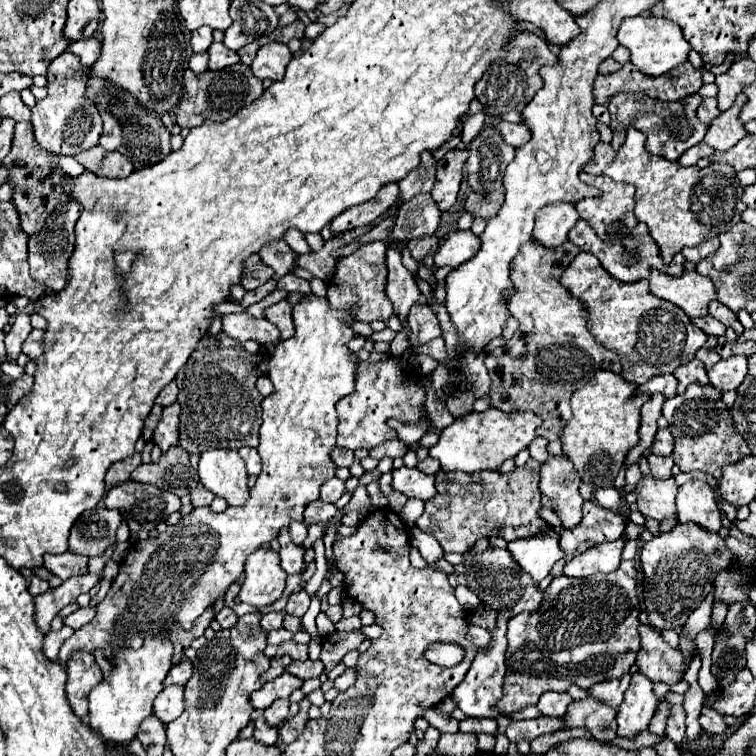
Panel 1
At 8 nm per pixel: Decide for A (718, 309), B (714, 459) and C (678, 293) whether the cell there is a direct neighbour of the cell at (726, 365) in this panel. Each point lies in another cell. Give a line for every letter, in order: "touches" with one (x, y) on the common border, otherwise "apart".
A: apart
B: touches (714, 387)
C: apart

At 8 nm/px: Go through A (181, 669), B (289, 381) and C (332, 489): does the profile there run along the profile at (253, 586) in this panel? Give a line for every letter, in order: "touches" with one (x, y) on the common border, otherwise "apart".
A: apart
B: touches (248, 556)
C: apart

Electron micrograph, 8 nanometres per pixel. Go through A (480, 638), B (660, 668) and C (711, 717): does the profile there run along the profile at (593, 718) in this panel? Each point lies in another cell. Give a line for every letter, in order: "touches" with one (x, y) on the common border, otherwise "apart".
A: apart
B: apart
C: apart

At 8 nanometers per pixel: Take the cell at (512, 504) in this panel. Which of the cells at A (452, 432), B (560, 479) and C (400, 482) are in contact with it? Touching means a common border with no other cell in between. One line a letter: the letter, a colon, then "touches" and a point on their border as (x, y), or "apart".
A: touches (468, 472)
B: touches (538, 479)
C: touches (435, 488)

